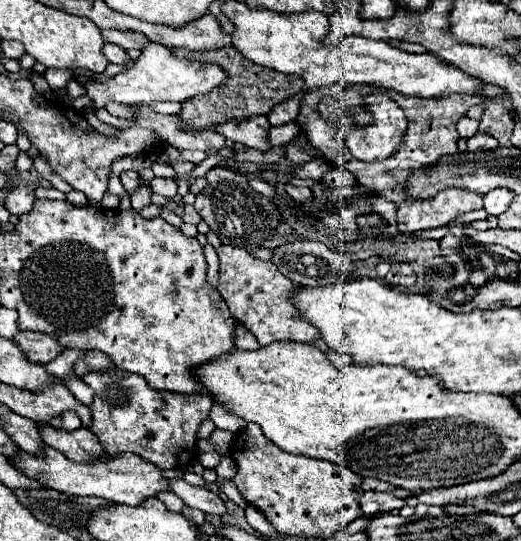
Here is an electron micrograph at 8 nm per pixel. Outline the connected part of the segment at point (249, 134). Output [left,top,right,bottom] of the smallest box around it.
[215,116,273,152]

